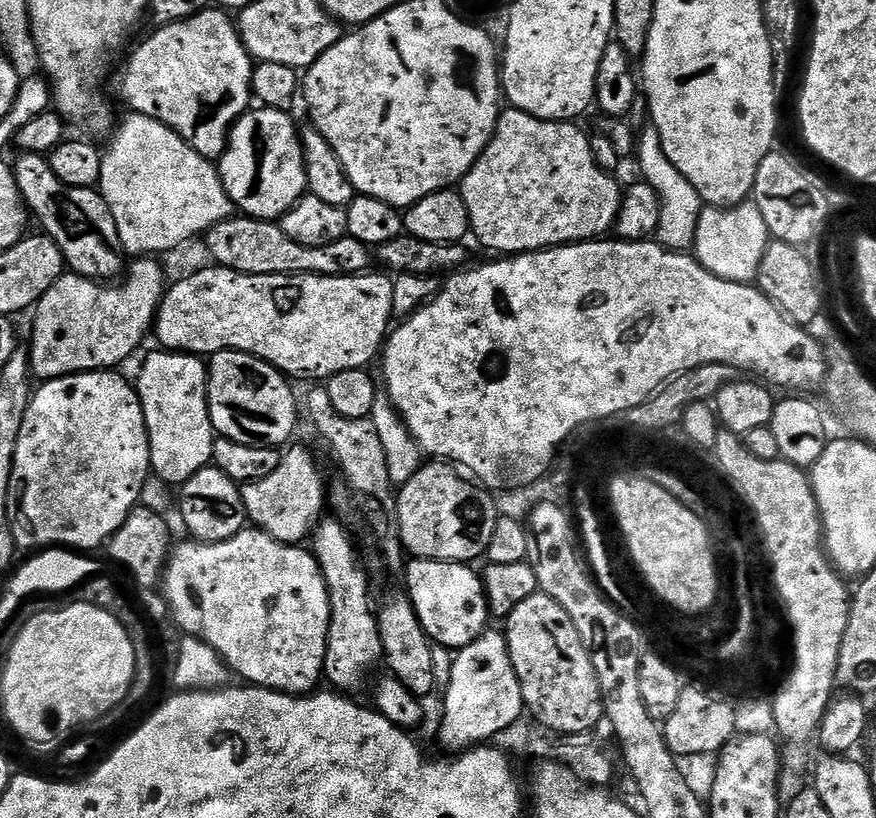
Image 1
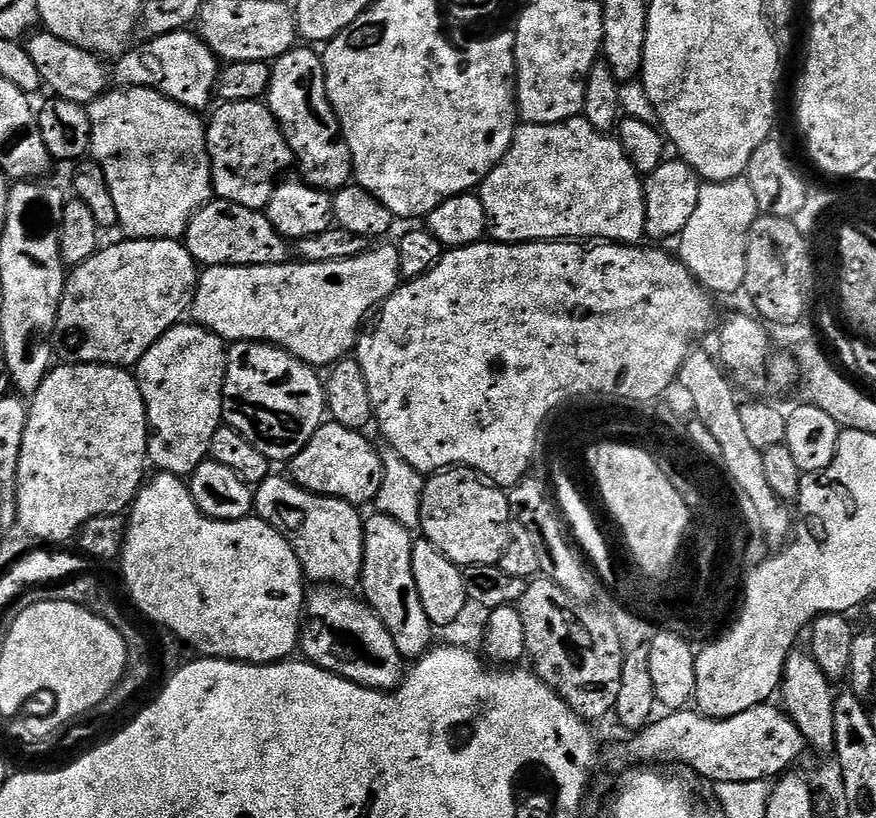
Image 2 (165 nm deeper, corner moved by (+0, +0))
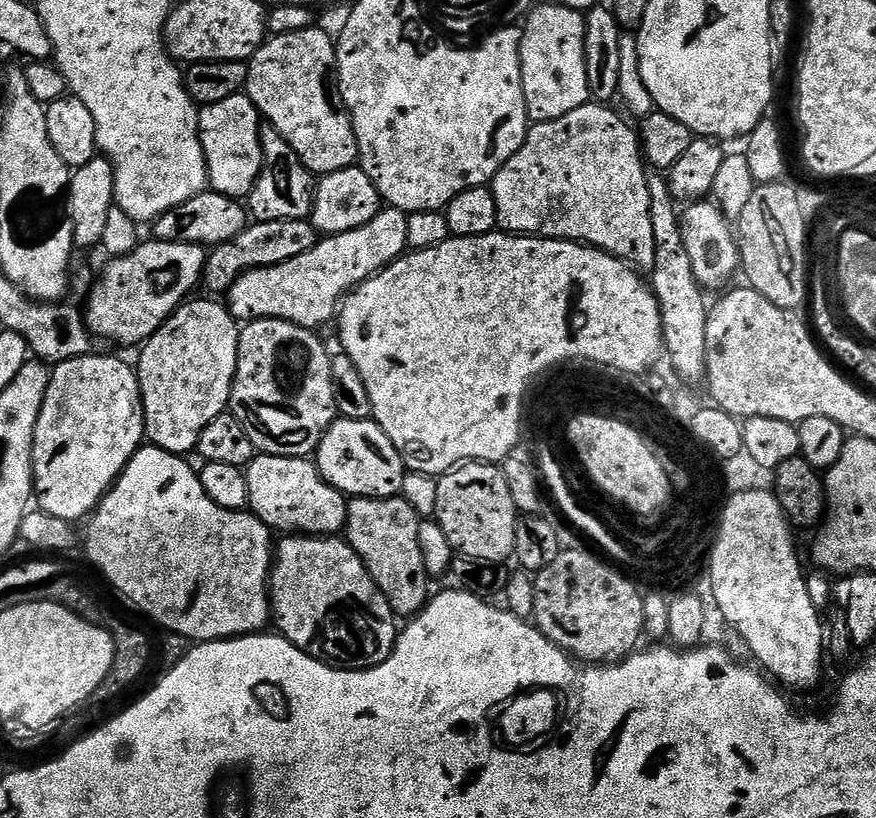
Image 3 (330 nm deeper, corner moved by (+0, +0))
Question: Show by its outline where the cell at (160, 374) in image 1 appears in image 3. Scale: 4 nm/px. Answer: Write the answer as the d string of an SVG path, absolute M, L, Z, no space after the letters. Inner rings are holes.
M192 298L181 304L180 309L149 340L144 341L142 347L139 349L139 352L141 351L140 361L135 361L134 364L136 377L140 380L140 393L142 394L142 402L144 403L144 431L147 439L155 447L166 450L167 452L173 452L176 456L184 456L185 454L189 454L188 452L195 453L202 438L202 432L206 430L206 426L210 426L210 422L214 422L214 418L225 415L226 409L229 407L232 399L232 383L236 377L236 363L238 362L238 342L240 341L241 325L228 313L227 307L221 301L220 304L216 301L219 299L196 299Z

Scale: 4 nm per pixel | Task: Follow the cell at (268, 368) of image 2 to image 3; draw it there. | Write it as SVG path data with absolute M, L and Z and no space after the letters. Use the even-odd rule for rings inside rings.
M249 320L241 327L230 415L246 426L246 434L250 434L257 453L311 457L320 447L324 431L338 419L332 377L333 353L328 352L327 346L316 336L319 335L313 329L285 320Z

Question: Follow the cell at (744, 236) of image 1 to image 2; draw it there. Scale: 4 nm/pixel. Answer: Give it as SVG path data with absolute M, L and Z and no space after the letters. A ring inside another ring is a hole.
M745 177L701 185L697 209L679 237L678 254L697 283L709 293L734 294L743 289L748 234L759 215L757 195Z

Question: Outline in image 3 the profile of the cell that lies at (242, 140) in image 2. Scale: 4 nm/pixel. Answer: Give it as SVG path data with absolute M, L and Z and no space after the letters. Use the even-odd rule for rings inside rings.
M247 94L222 98L222 102L206 104L200 108L200 141L208 167L208 182L211 191L220 192L223 196L247 198L264 169L264 151L260 141L262 117L260 111L252 104Z

